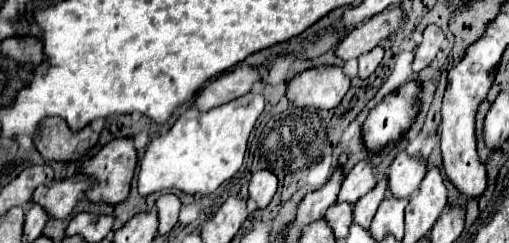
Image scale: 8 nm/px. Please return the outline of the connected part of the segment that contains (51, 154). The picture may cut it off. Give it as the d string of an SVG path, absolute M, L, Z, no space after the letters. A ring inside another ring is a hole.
M58 117L46 119L42 123L42 133L44 135L34 143L44 161L78 161L98 143L98 133L94 133L90 127L84 127L82 131L74 133Z

